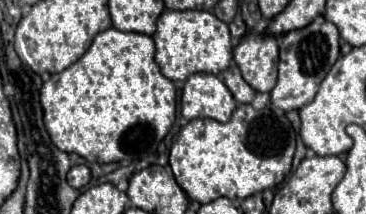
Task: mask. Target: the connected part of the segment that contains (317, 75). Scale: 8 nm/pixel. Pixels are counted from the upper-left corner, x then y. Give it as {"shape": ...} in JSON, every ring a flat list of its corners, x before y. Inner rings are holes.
{"shape":[[315,20,301,30,287,32,279,40,279,80,271,90,271,104,285,112,309,104,315,98,321,80,339,56,339,32,337,26,327,20]]}

